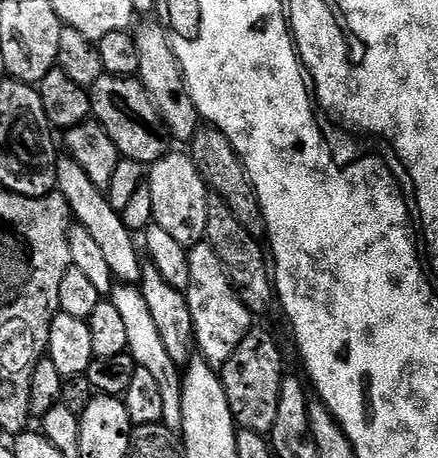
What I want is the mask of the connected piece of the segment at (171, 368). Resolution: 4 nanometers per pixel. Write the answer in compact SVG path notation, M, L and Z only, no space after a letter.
M113 286L110 302L117 307L118 314L124 319L128 342L127 353L132 356L137 367L147 369L158 380L162 392L164 424L172 431L179 432L182 425L182 385L184 384L182 371L174 361L170 361L170 356L166 353L166 344L158 333L158 325L151 317L150 308L146 305L139 286Z

